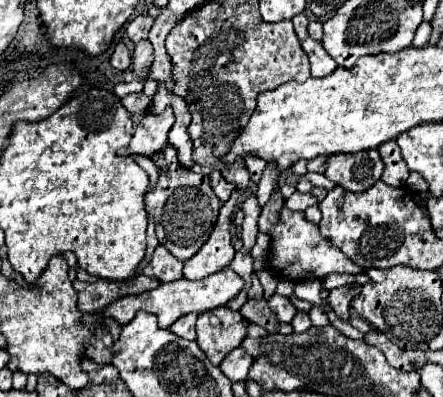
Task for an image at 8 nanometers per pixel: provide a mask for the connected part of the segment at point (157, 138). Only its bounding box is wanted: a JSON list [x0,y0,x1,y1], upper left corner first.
[119,108,175,172]

